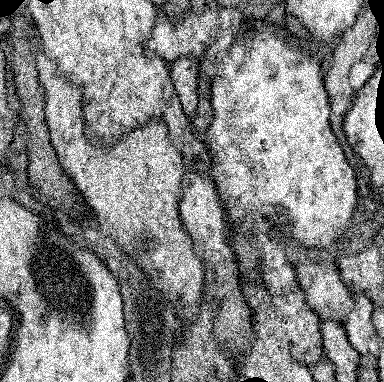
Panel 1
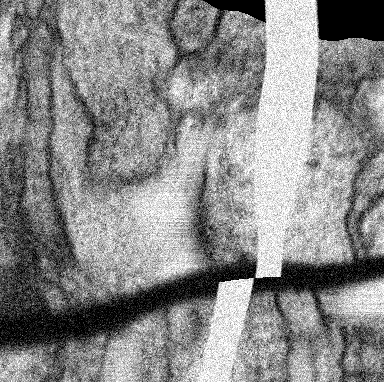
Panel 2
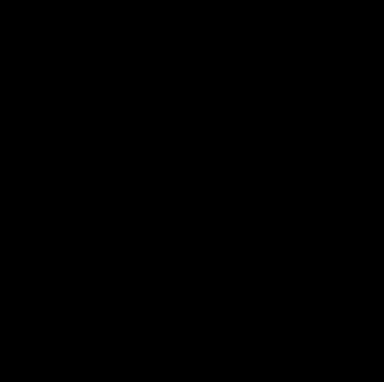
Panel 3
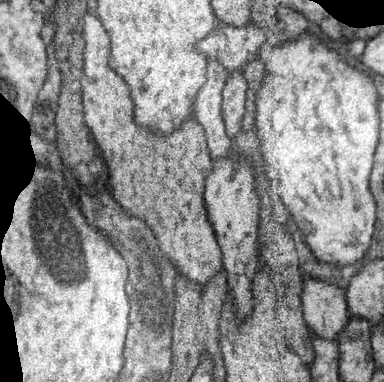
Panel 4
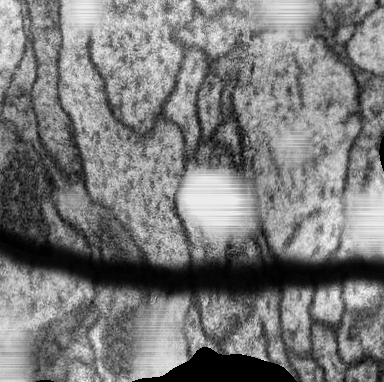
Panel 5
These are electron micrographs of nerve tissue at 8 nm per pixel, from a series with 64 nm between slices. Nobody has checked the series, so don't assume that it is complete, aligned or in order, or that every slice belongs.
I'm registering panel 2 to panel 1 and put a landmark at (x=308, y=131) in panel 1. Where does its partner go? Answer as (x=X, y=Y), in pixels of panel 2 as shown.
(x=323, y=222)

